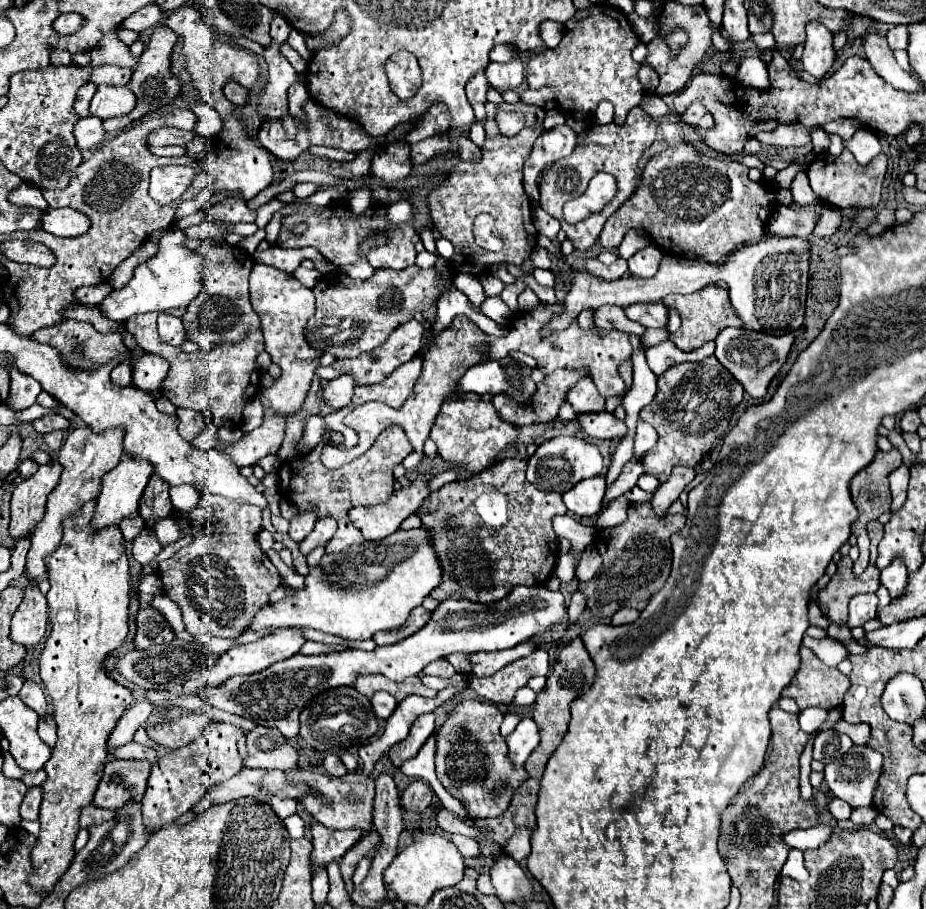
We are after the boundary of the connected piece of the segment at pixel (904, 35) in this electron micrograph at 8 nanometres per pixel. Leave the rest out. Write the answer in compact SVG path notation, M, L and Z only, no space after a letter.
M895 25L887 31L887 41L891 49L905 49L909 45L909 31L905 25Z

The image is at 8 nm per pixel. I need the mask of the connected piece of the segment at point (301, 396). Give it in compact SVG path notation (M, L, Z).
M255 263L253 267L249 283L251 283L251 305L259 313L263 325L265 351L271 355L273 363L277 363L283 369L277 383L269 389L263 389L259 399L265 409L273 409L277 415L289 417L303 409L313 373L319 367L319 357L321 357L321 353L311 349L303 337L303 327L307 319L315 313L313 291L301 285L289 273L259 263Z

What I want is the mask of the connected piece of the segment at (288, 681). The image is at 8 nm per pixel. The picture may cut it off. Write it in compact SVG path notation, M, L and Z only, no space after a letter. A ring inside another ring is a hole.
M547 585L515 587L513 593L495 605L477 605L467 599L447 599L431 613L429 621L413 635L395 645L375 647L375 651L345 649L341 653L327 655L293 655L283 663L275 663L259 675L245 675L229 679L215 691L203 691L203 699L215 709L223 709L241 717L247 717L263 727L275 727L281 735L293 741L299 735L299 713L307 701L321 691L351 685L355 677L365 673L381 673L391 681L403 681L405 677L417 675L423 667L435 659L447 657L449 653L477 653L477 651L499 651L509 649L525 639L543 635L545 631L567 621L567 607L561 591L553 591Z

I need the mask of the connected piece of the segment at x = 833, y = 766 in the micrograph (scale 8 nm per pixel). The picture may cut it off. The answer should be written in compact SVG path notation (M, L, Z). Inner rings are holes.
M853 745L839 761L825 765L825 781L831 793L851 807L871 805L883 755L867 745Z

